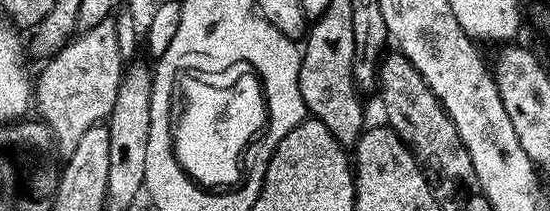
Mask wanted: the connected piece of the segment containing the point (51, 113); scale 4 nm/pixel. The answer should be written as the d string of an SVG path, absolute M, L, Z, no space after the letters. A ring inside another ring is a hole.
M105 20L97 27L74 36L44 65L41 78L35 81L35 109L37 105L41 112L40 120L55 138L55 149L62 153L62 158L68 159L75 147L79 147L83 134L91 127L102 124L115 106L123 76L115 21Z

